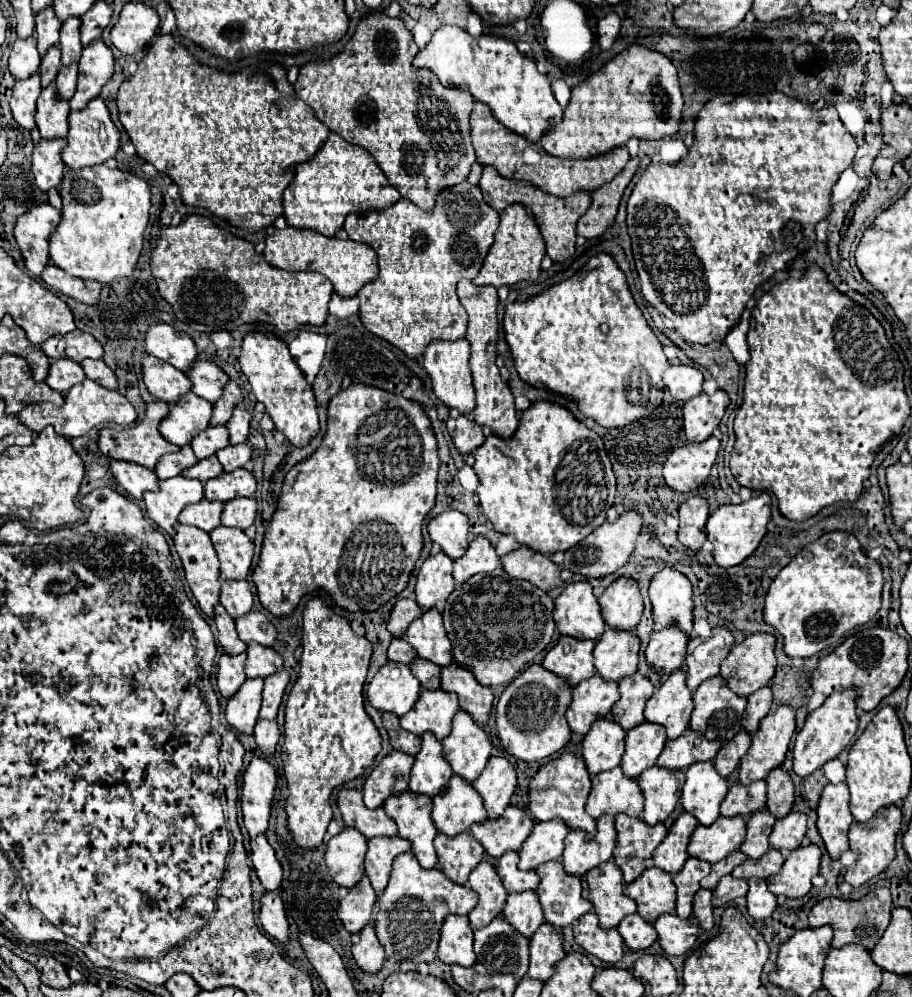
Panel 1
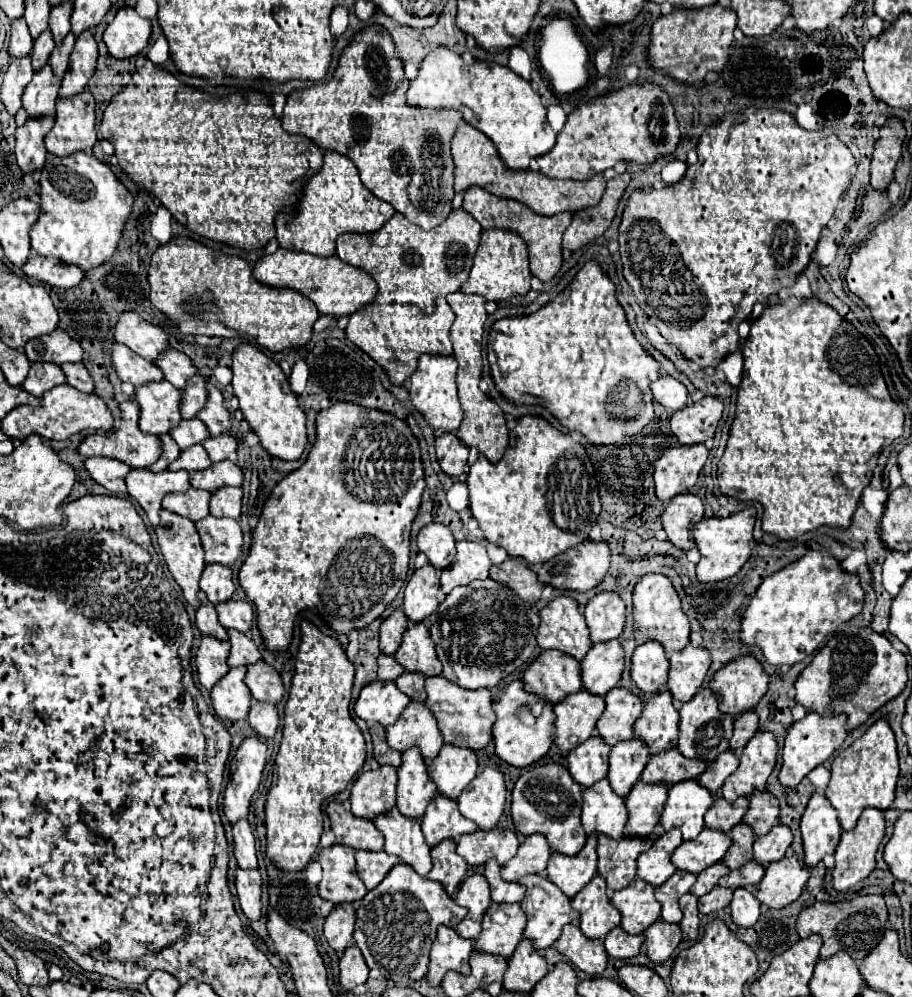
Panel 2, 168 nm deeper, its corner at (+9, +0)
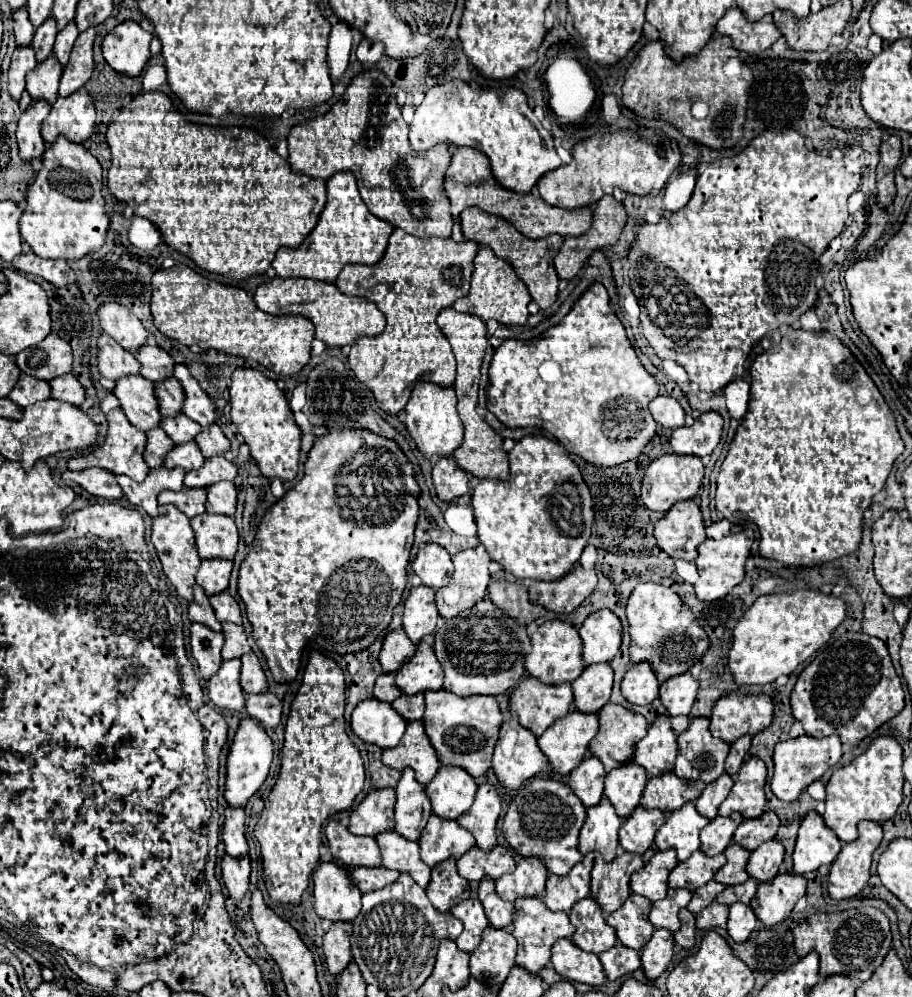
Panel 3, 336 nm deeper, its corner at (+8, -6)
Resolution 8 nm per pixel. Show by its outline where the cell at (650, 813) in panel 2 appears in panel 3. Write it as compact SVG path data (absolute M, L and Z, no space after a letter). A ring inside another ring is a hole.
M636 808L634 814L624 820L620 828L620 846L624 852L632 854L644 854L652 842L654 834L658 828L664 824L666 814L658 810L646 810L646 808Z

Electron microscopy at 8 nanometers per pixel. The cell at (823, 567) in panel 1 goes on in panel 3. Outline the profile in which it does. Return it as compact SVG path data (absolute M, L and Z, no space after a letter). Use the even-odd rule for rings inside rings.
M796 590L792 594L760 596L734 626L728 668L734 682L770 684L778 676L790 676L806 658L822 648L830 634L846 618L846 606L840 598L820 594L818 590Z

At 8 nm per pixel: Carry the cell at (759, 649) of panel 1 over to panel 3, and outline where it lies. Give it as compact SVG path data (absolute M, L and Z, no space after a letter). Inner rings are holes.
M730 694L714 704L710 716L710 732L714 738L734 744L738 738L758 734L774 720L774 704L770 696L738 696Z

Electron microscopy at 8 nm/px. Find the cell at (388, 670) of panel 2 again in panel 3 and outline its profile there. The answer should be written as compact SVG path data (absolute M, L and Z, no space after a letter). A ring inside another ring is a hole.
M382 674L374 686L374 698L382 702L394 702L402 692L394 684L394 674Z

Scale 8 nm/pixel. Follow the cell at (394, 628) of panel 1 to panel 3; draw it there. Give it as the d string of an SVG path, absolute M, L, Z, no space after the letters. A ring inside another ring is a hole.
M394 630L384 638L382 650L380 650L380 666L382 672L386 674L394 674L398 668L402 668L402 664L406 660L410 660L410 656L414 656L414 644L410 642L410 638L402 632L402 630Z

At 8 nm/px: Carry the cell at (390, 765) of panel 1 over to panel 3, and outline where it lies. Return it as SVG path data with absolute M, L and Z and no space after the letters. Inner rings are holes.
M374 790L350 814L348 830L358 836L376 836L394 828L394 790Z

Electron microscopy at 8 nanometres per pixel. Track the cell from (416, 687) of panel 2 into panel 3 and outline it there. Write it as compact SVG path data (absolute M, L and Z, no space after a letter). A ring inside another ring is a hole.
M414 694L414 696L400 696L392 702L392 708L406 720L422 720L424 716L424 696L422 694Z

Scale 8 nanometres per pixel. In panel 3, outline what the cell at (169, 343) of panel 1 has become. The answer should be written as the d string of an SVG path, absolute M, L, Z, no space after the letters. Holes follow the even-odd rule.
M104 302L96 312L100 318L100 328L122 348L136 352L146 342L146 328L126 306L120 306L118 302Z

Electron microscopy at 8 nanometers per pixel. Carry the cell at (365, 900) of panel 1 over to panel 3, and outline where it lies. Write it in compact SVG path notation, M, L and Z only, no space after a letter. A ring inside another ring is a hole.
M334 922L330 930L324 934L324 958L330 974L338 976L344 972L344 968L350 964L352 954L350 954L350 934L352 934L352 924L350 922Z

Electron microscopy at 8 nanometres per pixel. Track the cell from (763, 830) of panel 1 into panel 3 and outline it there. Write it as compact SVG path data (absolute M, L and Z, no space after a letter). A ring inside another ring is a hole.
M732 842L724 850L724 856L726 856L726 864L716 872L714 880L718 880L724 886L736 886L736 884L746 882L748 880L746 864L748 864L750 852L746 852L742 846L738 846L736 842Z

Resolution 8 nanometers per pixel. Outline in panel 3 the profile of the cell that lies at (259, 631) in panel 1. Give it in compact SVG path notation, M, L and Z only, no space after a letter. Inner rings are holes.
M220 592L214 594L210 598L210 604L216 612L216 618L220 622L234 622L234 624L242 624L242 614L240 614L240 606L238 602L228 594L228 592Z

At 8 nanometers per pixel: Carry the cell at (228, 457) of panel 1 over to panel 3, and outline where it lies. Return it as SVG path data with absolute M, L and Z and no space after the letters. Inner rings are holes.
M212 424L208 430L202 430L202 432L194 438L194 442L198 444L198 448L200 448L200 452L204 454L204 458L216 456L216 454L224 454L226 450L230 450L228 438L222 434L222 430L220 430L216 424Z

